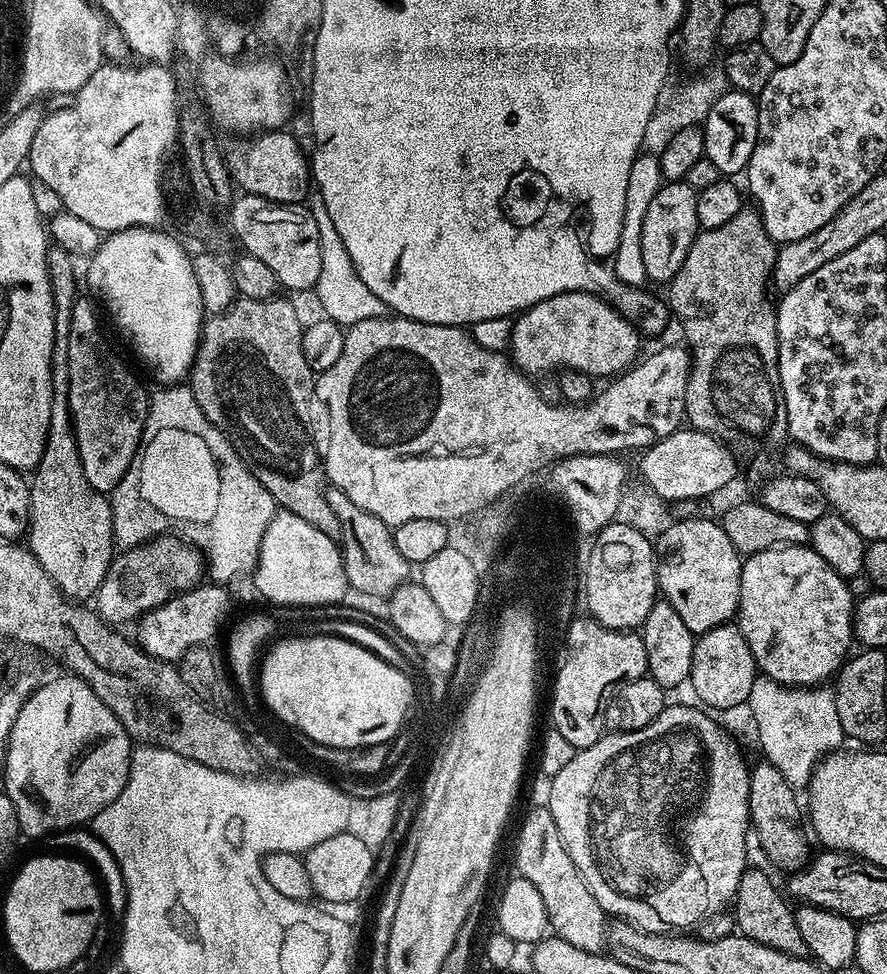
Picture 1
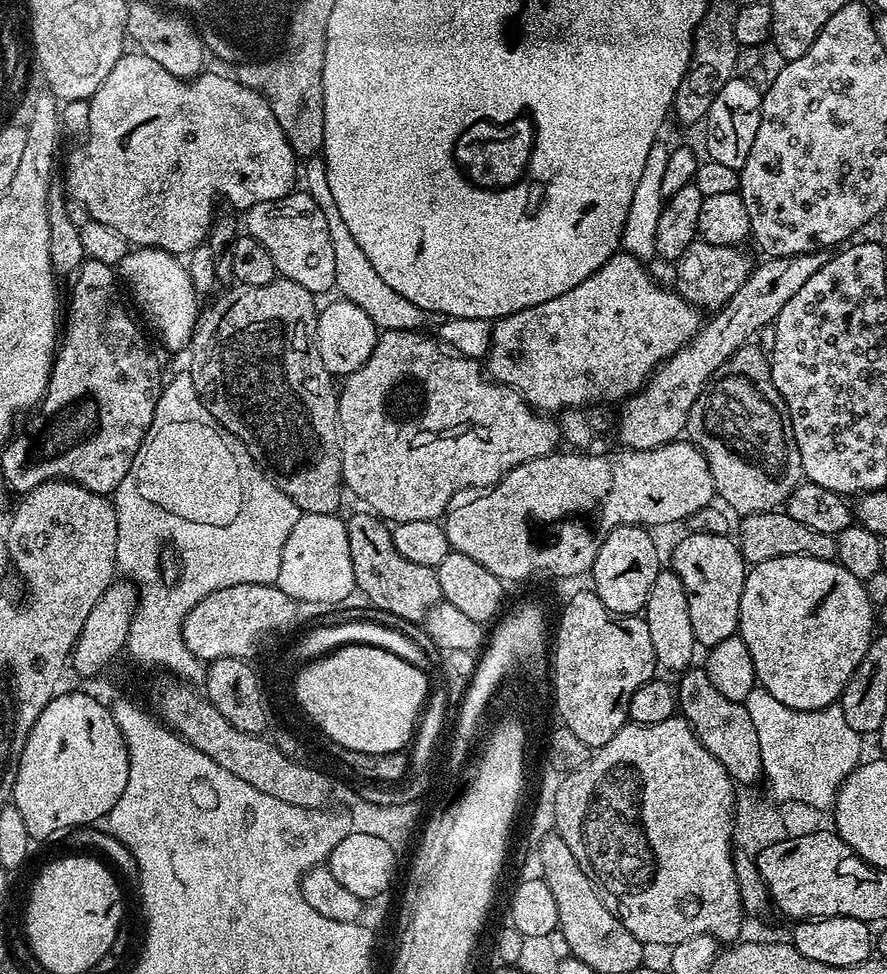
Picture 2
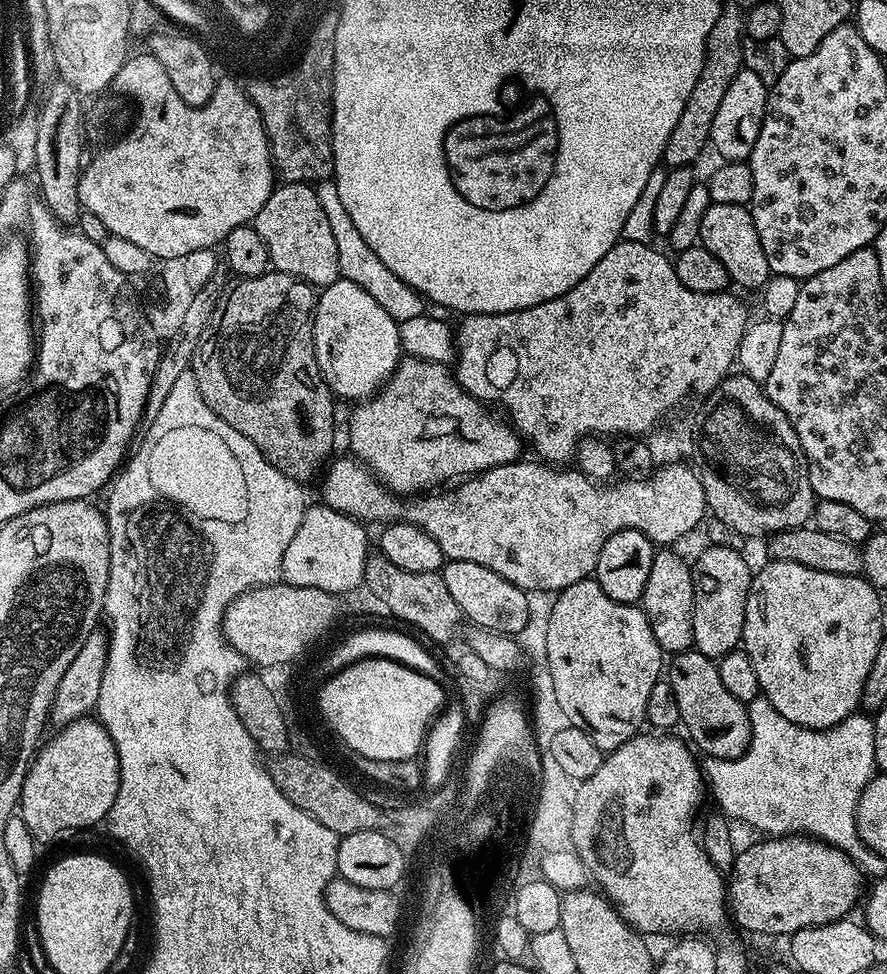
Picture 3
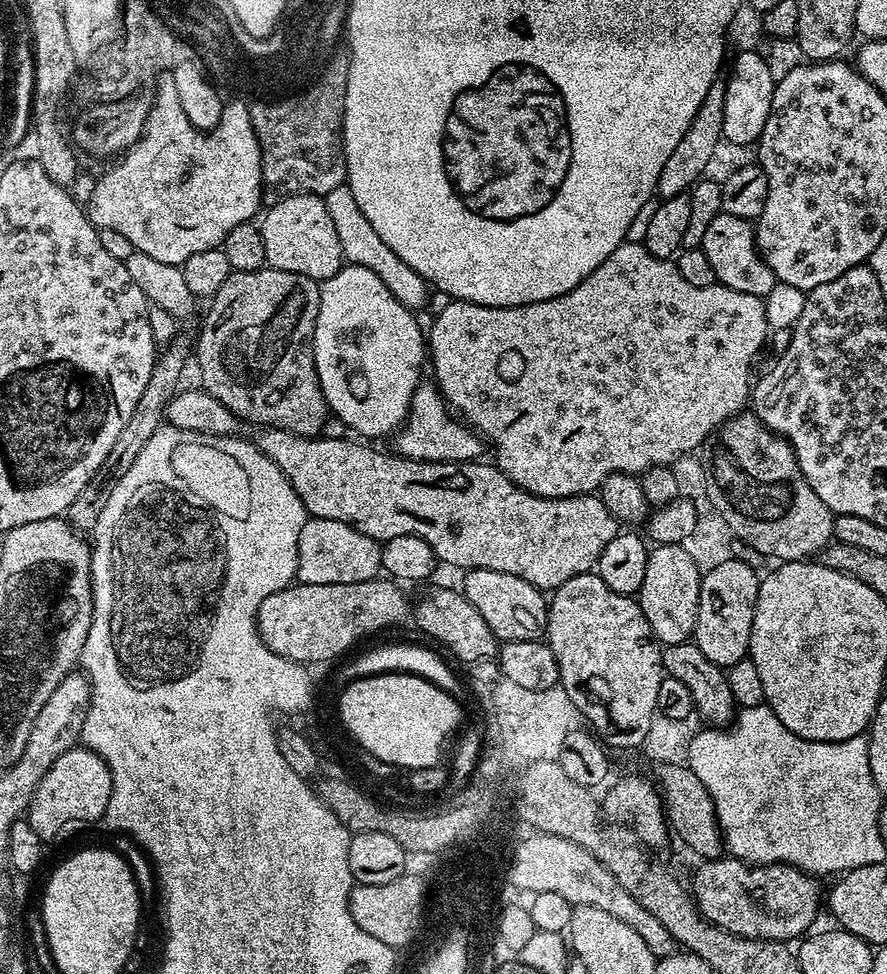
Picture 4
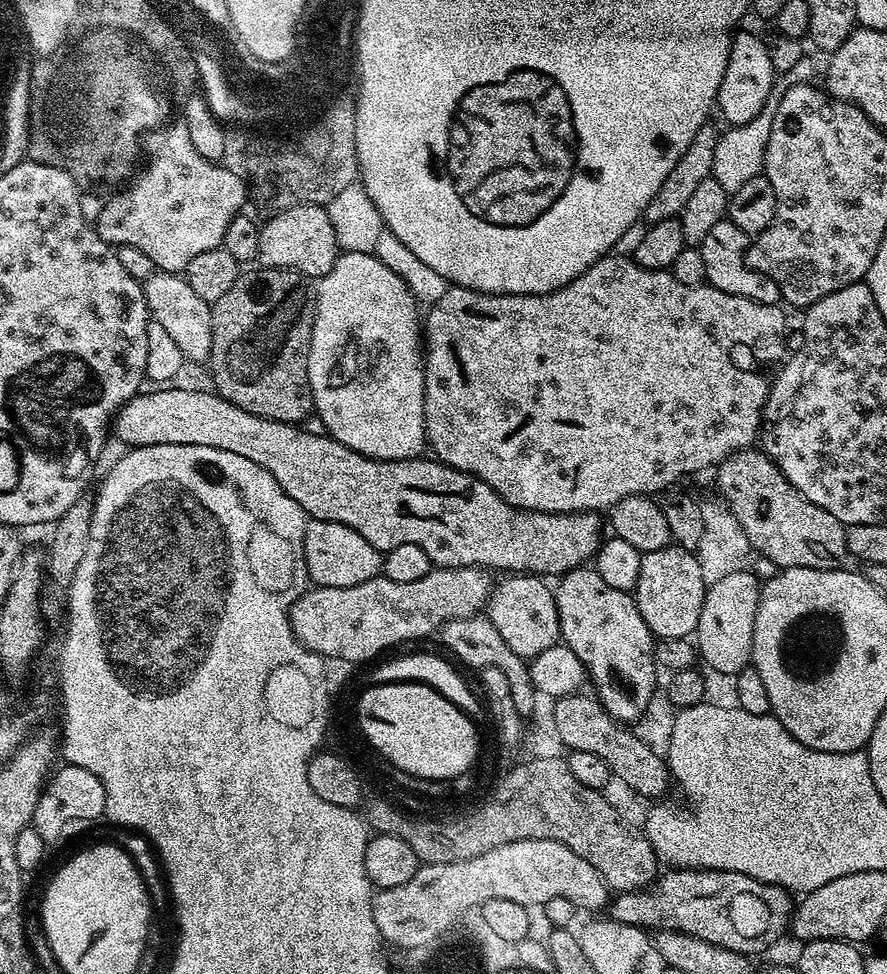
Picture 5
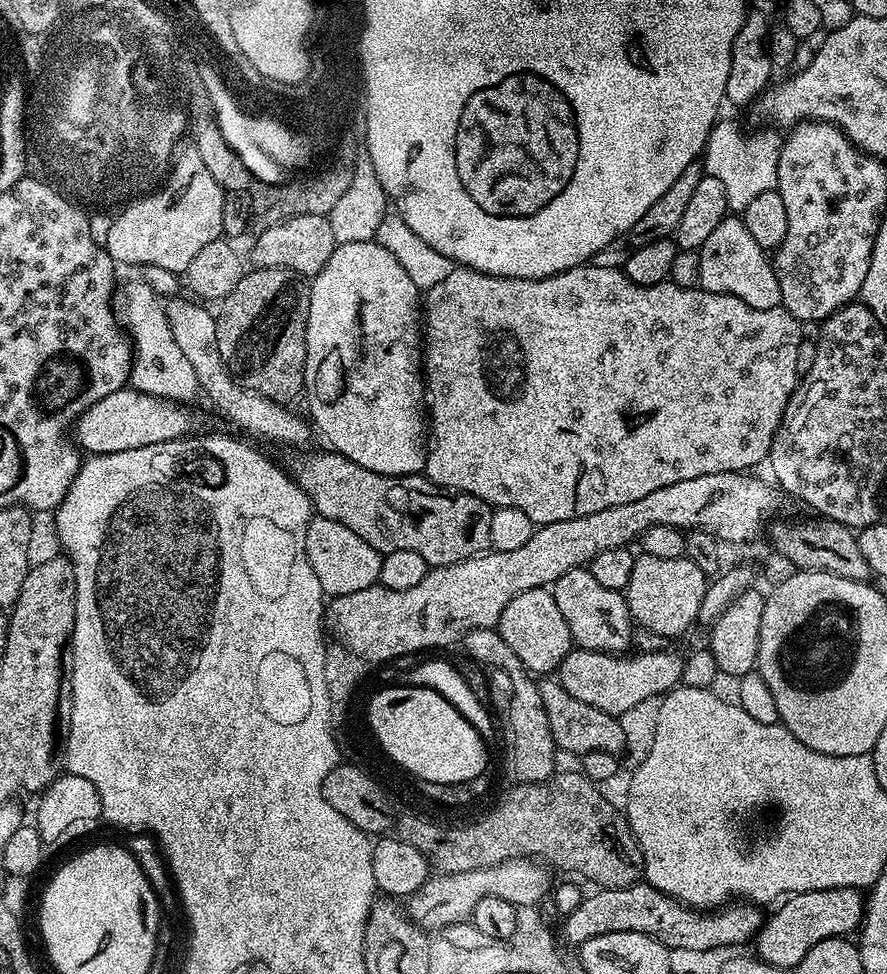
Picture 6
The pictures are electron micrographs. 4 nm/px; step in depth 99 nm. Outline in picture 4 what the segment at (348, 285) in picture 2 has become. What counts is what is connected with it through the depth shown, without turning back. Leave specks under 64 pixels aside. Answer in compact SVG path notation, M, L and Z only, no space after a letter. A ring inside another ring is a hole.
M347 183L334 188L330 193L322 196L326 210L330 210L330 218L334 222L334 231L338 234L338 242L342 242L342 254L348 264L357 264L364 266L366 270L372 270L386 282L386 290L402 302L402 306L413 310L420 310L429 303L430 286L382 238L378 238L378 233L374 231L374 226L370 226L370 221L366 219L366 214L358 210L358 202L354 202L354 194L348 189Z

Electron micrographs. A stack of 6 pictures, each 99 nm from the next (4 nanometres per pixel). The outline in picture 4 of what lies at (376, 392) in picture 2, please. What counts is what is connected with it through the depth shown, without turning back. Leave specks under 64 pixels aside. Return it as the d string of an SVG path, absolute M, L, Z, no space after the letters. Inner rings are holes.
M424 382L412 396L408 416L395 433L395 451L407 460L435 460L437 462L476 462L480 451L486 448L485 441L463 420L457 418L444 403L440 389L435 383Z

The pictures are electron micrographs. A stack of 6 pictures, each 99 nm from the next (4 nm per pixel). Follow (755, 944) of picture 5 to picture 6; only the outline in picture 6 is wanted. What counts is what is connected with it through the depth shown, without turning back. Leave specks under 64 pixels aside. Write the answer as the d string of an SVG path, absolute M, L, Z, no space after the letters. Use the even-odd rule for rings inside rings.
M637 882L625 888L597 887L583 897L578 906L570 915L563 917L564 936L569 945L579 946L585 944L590 938L598 938L602 934L618 934L619 932L633 932L634 934L646 934L657 940L662 946L670 950L681 948L684 952L712 952L715 948L732 948L735 944L744 944L753 939L759 932L761 924L766 916L757 905L751 902L729 902L715 910L693 910L675 900L673 896L667 896L658 891L654 886L646 882Z

